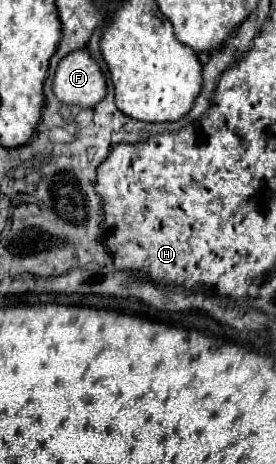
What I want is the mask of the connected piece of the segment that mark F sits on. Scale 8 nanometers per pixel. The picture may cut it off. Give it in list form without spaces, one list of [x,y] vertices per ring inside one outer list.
[[[80,49],[58,63],[52,91],[64,105],[94,107],[106,95],[106,81],[88,51]]]

